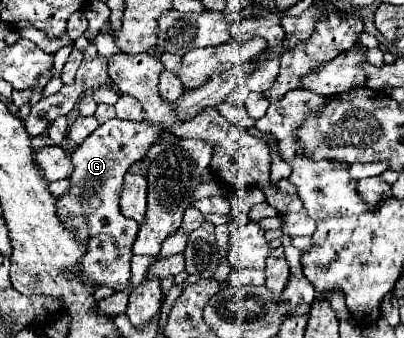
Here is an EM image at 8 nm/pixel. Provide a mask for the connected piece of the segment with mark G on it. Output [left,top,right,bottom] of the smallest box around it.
[56,119,164,291]

